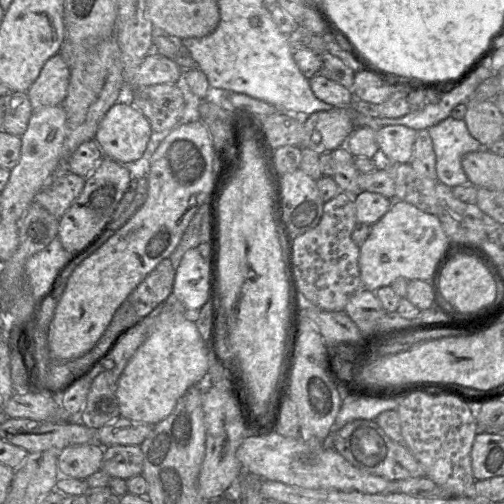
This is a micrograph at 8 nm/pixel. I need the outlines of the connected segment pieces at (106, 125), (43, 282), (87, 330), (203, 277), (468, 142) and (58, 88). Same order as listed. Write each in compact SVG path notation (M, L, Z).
M121 98L101 119L94 140L105 157L128 164L140 160L151 135L144 114L128 98Z
M56 237L48 246L26 261L25 271L35 300L42 295L48 297L52 294L57 279L73 252L67 252Z
M201 120L179 124L162 140L150 158L148 196L144 204L112 237L73 269L48 329L52 358L69 361L86 356L99 342L120 305L163 259L169 258L197 210L209 203L217 176L215 152L210 134Z
M196 248L186 251L175 271L172 300L180 302L189 312L199 312L208 301L208 260Z
M449 116L427 130L436 154L438 180L450 187L468 184L461 165L462 157L484 147L470 135L465 121Z
M60 53L49 58L27 91L33 109L61 105L67 95L70 69Z

